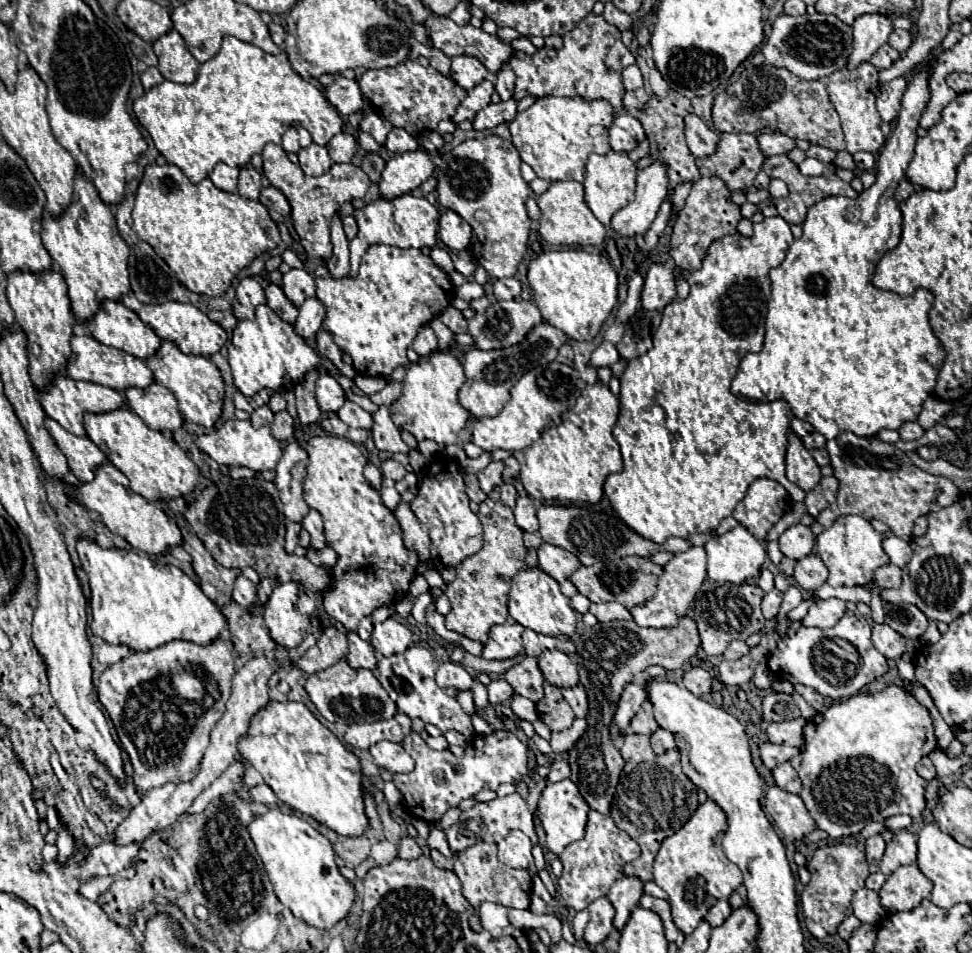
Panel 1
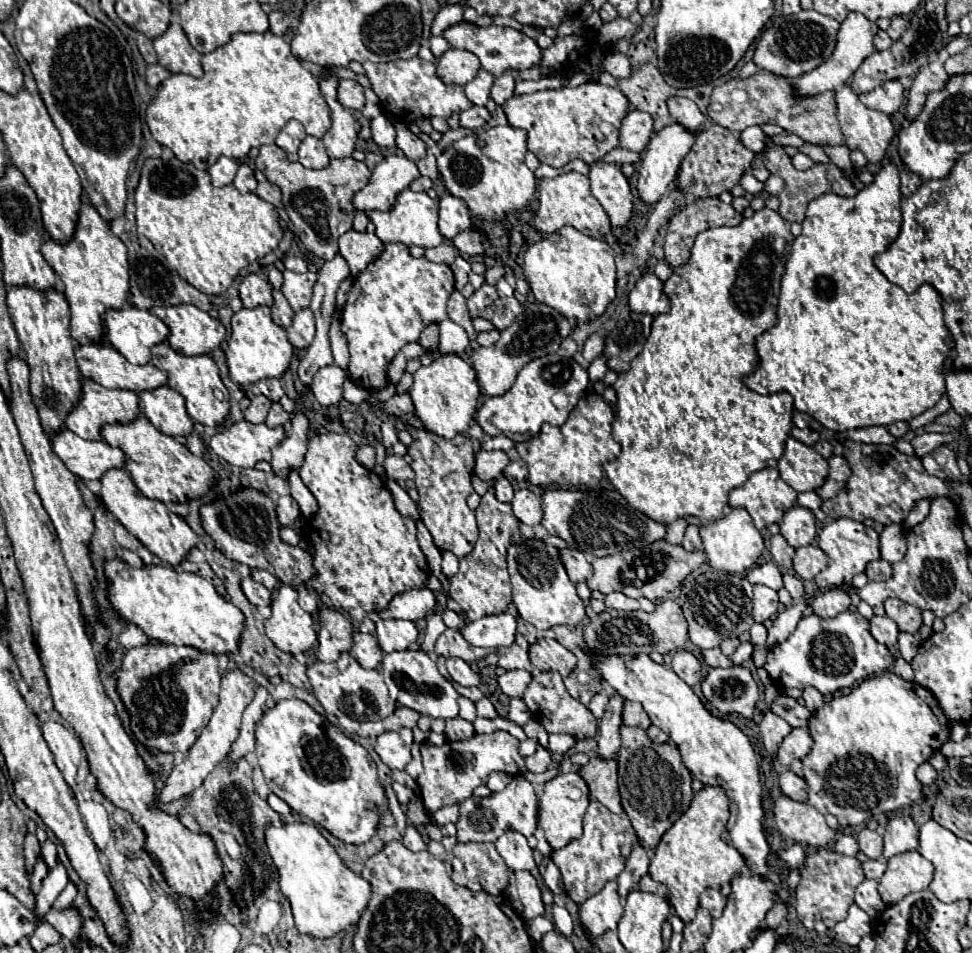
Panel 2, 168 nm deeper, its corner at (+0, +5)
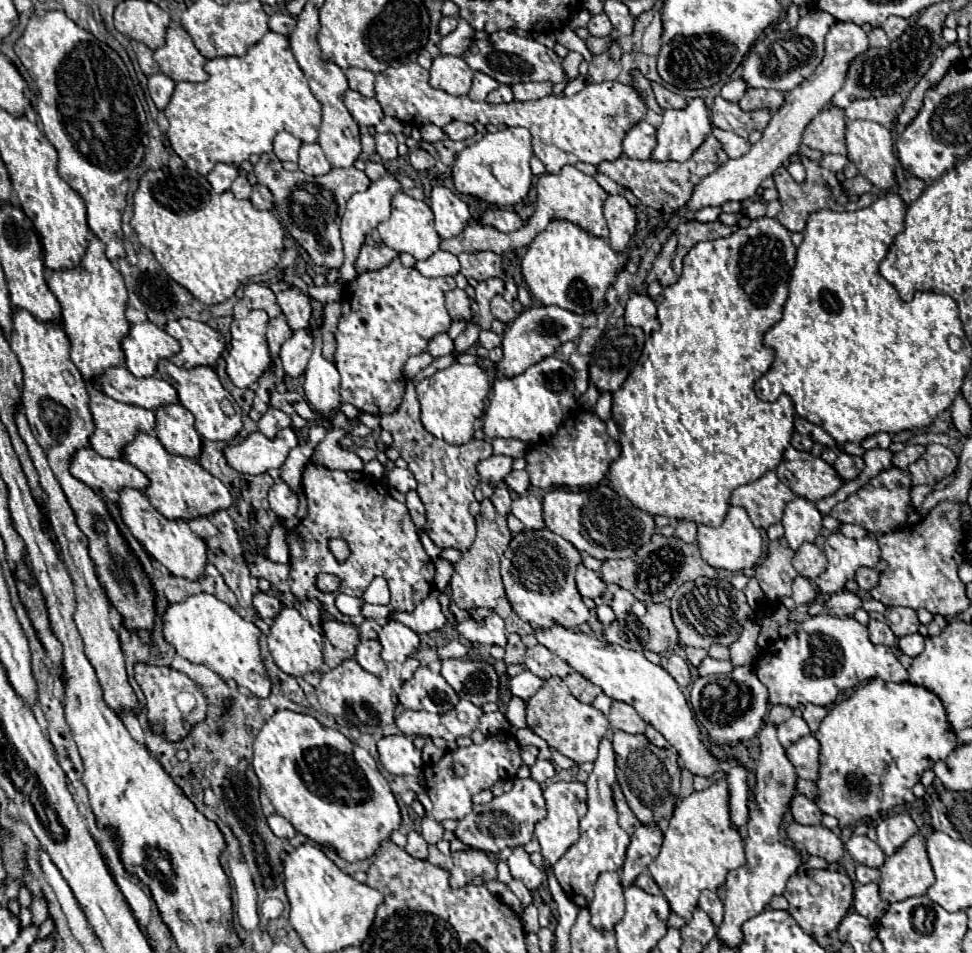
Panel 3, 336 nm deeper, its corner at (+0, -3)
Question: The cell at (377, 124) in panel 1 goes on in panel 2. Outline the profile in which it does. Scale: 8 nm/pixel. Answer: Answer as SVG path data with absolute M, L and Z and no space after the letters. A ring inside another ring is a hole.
M383 114L371 120L371 134L373 134L373 142L385 148L395 146L395 128L393 122L387 120Z

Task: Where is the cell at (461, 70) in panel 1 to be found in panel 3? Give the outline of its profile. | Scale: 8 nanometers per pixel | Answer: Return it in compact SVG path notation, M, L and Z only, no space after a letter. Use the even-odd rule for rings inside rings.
M441 54L433 60L429 74L431 74L429 84L433 88L445 90L451 96L465 96L473 80L473 72L467 66L467 62L459 56L447 56L447 54Z

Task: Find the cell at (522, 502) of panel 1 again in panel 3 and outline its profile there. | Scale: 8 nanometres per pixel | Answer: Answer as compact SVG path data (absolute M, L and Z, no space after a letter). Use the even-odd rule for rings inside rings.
M525 494L525 496L519 496L515 502L513 502L513 508L511 508L513 516L517 516L525 528L529 530L541 530L545 526L543 522L543 510L541 510L541 502L531 496L531 494Z

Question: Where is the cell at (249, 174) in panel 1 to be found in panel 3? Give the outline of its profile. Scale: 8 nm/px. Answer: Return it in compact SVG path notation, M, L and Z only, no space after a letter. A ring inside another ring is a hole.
M241 174L241 176L233 182L231 192L235 194L235 198L249 198L249 196L251 196L251 184L249 184L249 180Z

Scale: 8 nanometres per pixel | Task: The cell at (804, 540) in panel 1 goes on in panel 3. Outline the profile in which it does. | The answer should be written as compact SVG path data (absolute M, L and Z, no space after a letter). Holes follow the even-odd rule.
M795 496L783 512L783 526L785 526L785 538L793 550L799 550L803 542L813 542L821 528L823 528L823 514L817 510L817 506L803 498Z

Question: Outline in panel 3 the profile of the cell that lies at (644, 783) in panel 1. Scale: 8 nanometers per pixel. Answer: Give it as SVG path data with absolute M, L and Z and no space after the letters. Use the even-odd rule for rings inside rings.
M621 730L613 732L611 738L615 760L617 760L617 782L631 806L633 814L643 824L669 820L675 804L679 802L679 754L675 748L657 748L643 734L627 734Z

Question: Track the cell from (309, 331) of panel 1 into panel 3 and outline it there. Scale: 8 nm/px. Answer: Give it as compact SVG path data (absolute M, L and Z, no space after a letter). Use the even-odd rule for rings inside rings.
M309 330L293 332L293 336L281 346L279 352L283 370L291 378L299 378L305 372L311 354L313 354L313 336L309 334Z

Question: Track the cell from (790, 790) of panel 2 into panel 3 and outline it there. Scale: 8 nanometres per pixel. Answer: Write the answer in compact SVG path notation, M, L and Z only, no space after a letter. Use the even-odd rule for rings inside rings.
M797 794L793 798L791 814L793 814L795 822L807 824L807 826L819 826L821 818L823 818L823 812L819 810L819 806L813 800L809 800L809 798L801 796L801 794Z

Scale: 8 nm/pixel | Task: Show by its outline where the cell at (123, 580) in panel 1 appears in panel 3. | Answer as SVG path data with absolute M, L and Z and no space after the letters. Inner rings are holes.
M195 594L181 604L171 604L163 616L163 634L175 646L179 656L211 668L223 682L235 680L237 686L249 688L259 698L269 696L271 682L259 654L261 630L253 622L243 620L213 594Z

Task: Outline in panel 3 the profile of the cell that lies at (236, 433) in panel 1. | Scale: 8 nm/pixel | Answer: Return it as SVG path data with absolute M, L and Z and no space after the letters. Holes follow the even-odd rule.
M283 428L275 438L267 438L261 432L249 434L241 444L227 446L227 462L241 474L263 474L271 468L281 468L289 450L299 444L293 428Z

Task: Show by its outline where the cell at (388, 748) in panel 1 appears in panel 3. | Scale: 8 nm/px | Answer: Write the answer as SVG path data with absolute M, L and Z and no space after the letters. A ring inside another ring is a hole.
M403 734L385 736L377 742L377 750L379 750L381 764L389 774L395 774L395 776L423 774L421 752L413 746L413 742L407 736Z

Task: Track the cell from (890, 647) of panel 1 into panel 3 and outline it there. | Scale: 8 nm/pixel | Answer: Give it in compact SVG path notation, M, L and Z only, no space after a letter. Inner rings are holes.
M869 620L869 636L873 644L885 644L885 646L893 646L897 642L895 634L891 632L891 628L885 622L879 620Z

